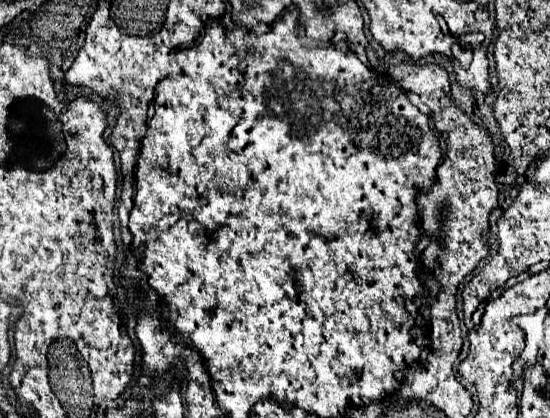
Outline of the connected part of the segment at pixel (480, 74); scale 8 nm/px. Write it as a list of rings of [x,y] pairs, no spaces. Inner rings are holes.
[[[474,49],[474,59],[472,63],[464,69],[456,59],[454,59],[454,71],[456,71],[456,83],[464,89],[470,89],[474,93],[490,93],[490,81],[488,81],[488,59],[486,59],[486,49]]]

